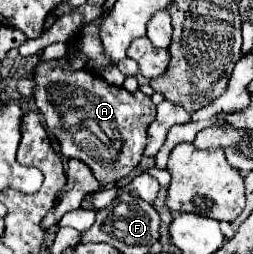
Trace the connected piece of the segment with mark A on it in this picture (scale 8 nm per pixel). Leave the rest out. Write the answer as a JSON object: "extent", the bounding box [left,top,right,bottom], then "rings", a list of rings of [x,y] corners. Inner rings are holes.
{"extent":[34,58,156,184],"rings":[[[66,58],[60,60],[40,60],[34,66],[34,80],[36,80],[36,90],[34,90],[34,100],[36,106],[40,108],[44,122],[48,130],[56,136],[60,142],[62,154],[68,158],[82,160],[88,164],[98,180],[104,180],[104,184],[116,184],[120,178],[128,176],[140,162],[144,148],[148,144],[148,126],[156,118],[156,106],[152,104],[152,98],[146,96],[144,92],[136,90],[128,92],[122,86],[108,84],[104,78],[90,74],[86,70],[72,70]]]}

